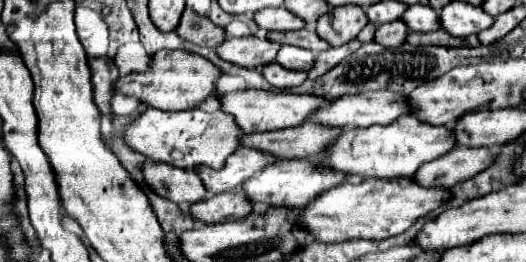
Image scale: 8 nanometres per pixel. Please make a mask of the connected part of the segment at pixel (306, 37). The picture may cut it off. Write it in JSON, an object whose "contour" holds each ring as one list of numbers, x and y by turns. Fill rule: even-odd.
{"contour":[[303,27,297,31,269,31,267,33,269,41,277,41,281,45,295,45,295,47,303,47,309,49,313,53,321,53,323,49,329,49,327,41,323,41,313,29]]}

